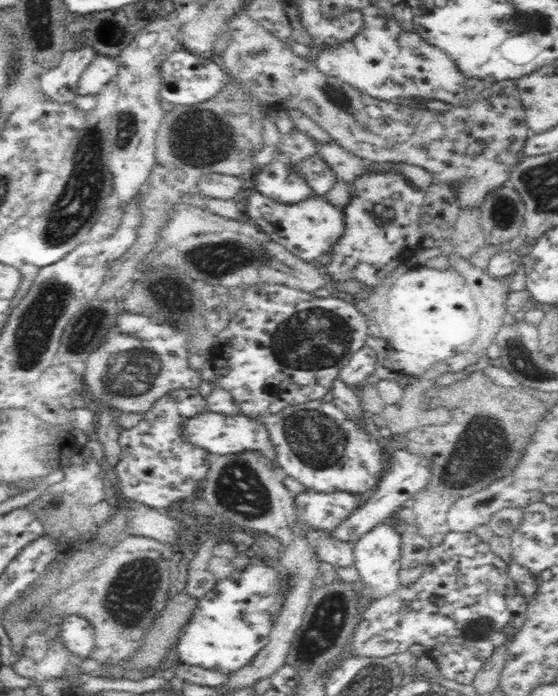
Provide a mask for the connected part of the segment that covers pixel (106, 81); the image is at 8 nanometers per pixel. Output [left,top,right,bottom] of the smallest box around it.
[76,56,120,101]

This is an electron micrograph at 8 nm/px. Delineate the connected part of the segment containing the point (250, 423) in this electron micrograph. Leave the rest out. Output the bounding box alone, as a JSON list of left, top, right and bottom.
[182,410,279,468]

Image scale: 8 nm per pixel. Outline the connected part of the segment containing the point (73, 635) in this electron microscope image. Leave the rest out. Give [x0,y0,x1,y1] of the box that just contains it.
[60,616,95,659]

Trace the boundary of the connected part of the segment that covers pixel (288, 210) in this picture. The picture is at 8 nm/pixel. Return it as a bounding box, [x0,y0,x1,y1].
[247,194,346,264]

